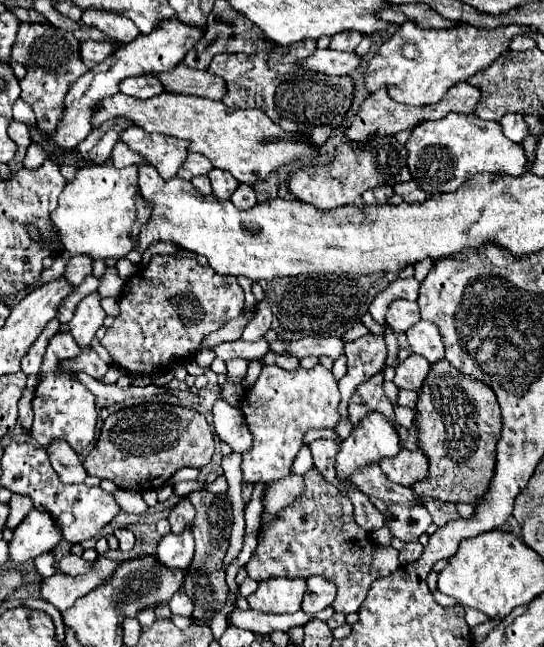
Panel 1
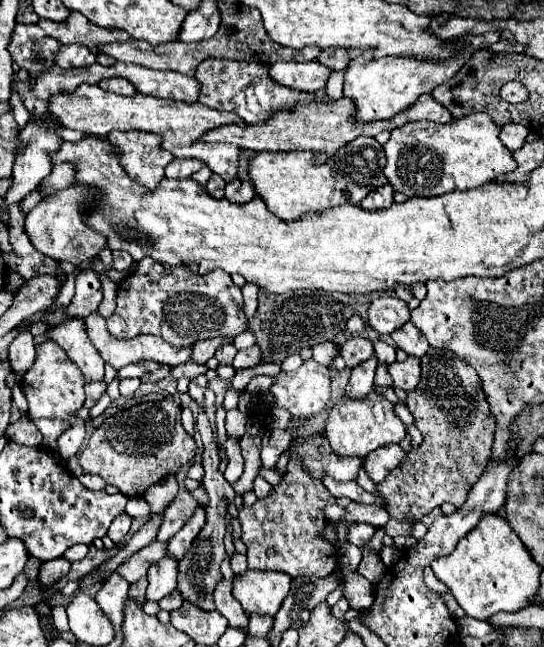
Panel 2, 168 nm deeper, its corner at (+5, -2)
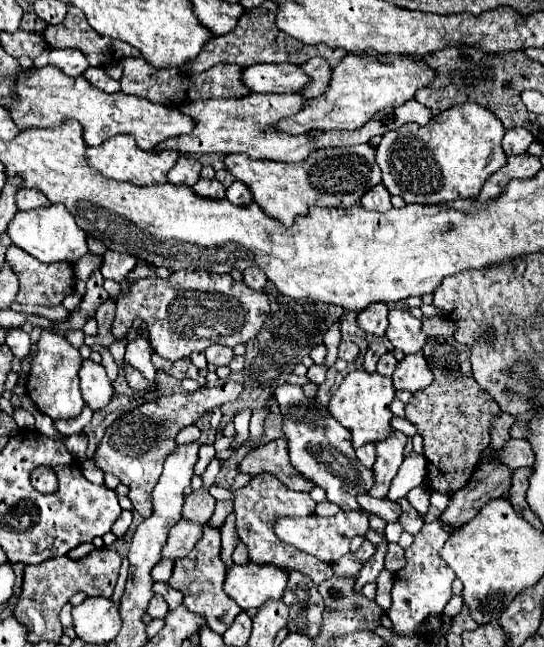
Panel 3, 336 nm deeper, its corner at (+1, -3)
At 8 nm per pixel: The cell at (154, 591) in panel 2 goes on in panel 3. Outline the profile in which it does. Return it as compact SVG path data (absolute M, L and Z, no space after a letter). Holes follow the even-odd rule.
M155 594L155 596L151 598L149 606L147 606L147 614L149 614L151 618L165 618L167 612L169 612L169 606L165 604L165 598L161 598L161 596Z

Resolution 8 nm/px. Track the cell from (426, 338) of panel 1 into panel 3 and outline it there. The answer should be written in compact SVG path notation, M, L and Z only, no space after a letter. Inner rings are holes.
M391 306L387 318L389 318L387 338L397 350L411 354L425 346L427 336L421 332L421 320L413 318L409 310Z

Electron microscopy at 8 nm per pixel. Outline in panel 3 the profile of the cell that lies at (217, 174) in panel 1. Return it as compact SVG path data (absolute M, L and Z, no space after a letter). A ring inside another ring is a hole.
M199 180L195 186L193 186L193 192L199 196L199 198L211 198L211 200L223 200L225 198L225 186L219 184L217 180Z

